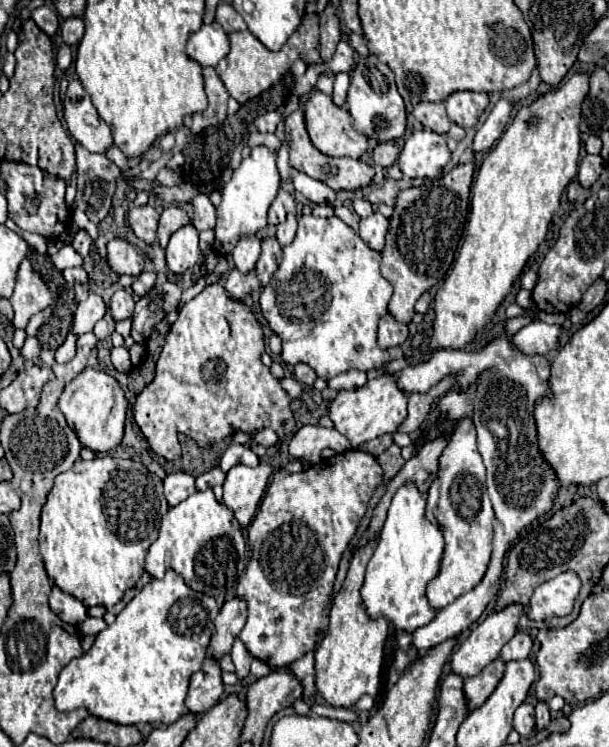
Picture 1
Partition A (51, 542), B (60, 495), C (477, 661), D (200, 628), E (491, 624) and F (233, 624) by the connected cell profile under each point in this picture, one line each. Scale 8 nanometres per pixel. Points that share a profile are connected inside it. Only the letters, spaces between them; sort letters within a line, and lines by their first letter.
A B
C E
D
F

